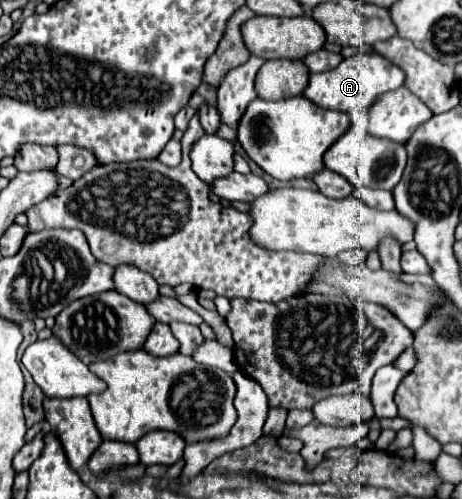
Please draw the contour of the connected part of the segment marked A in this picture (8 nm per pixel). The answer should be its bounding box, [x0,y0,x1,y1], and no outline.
[303,51,403,121]

